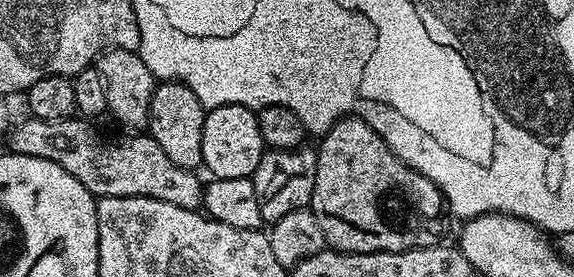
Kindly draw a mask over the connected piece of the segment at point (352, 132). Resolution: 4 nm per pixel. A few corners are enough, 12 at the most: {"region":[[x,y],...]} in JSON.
{"region":[[363,119],[317,144],[335,251],[432,247],[444,200]]}

